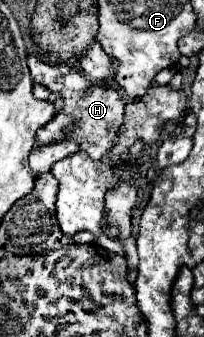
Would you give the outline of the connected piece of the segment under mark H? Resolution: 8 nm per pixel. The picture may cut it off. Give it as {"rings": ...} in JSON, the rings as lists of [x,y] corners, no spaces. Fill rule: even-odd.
{"rings":[[[30,55],[28,67],[34,81],[42,83],[46,89],[58,93],[64,99],[64,109],[36,133],[36,147],[74,137],[82,145],[82,151],[92,155],[92,159],[104,159],[110,147],[118,141],[118,129],[124,121],[126,103],[124,95],[120,95],[120,89],[112,85],[94,85],[78,69],[70,65],[48,65],[38,55]],[[72,123],[76,123],[76,131],[72,131],[72,135],[64,135],[64,127],[72,127]]]}

